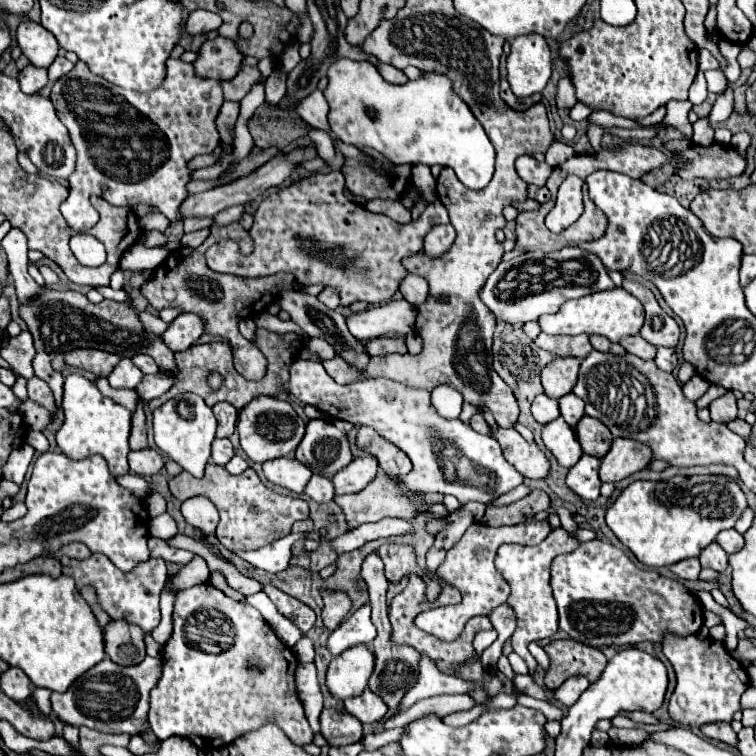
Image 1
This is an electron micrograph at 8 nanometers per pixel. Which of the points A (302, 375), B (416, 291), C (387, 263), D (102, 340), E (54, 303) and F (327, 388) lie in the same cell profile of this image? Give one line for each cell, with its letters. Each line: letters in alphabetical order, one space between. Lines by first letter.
A F
B
C
D E

